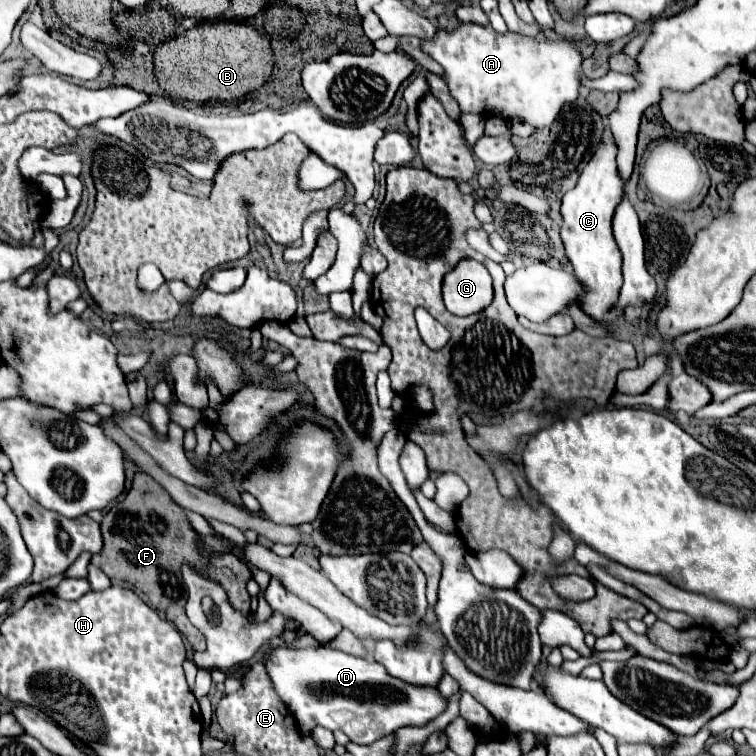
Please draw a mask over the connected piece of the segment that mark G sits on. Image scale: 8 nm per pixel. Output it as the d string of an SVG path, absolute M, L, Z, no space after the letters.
M464 259L444 277L444 303L454 315L472 315L492 303L492 277L478 261Z

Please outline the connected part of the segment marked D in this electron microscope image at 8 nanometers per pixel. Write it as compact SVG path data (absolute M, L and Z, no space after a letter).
M332 647L272 649L266 671L282 703L294 713L302 733L310 733L316 725L330 731L340 729L358 745L370 745L406 725L422 727L436 719L448 705L438 689L402 683L390 677L380 663Z

